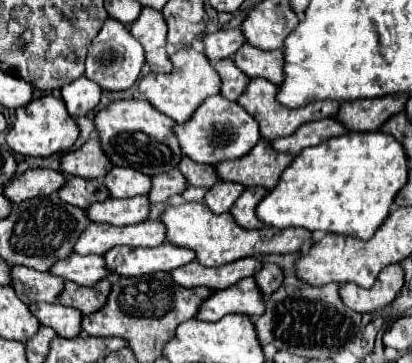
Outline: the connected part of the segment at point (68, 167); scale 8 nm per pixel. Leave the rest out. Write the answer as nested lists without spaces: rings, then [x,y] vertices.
[[[94,136],[86,140],[78,150],[66,152],[62,156],[60,170],[68,176],[104,178],[112,170],[112,164],[100,146],[100,140]]]

